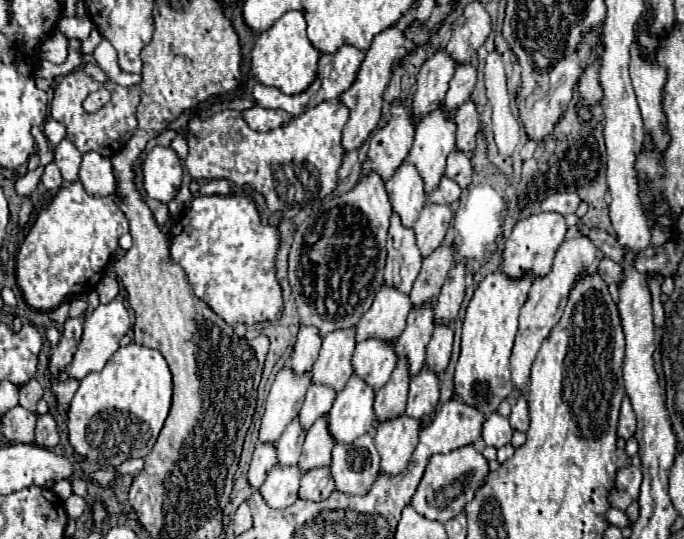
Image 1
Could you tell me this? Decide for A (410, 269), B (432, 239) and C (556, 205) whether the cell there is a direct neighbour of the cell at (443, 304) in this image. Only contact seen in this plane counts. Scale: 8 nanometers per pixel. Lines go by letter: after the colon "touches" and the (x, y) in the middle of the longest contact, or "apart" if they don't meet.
A: apart
B: apart
C: apart

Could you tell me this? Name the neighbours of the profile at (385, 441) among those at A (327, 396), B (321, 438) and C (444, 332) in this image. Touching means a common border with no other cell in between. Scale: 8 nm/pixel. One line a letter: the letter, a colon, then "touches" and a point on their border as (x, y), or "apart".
A: apart
B: apart
C: apart

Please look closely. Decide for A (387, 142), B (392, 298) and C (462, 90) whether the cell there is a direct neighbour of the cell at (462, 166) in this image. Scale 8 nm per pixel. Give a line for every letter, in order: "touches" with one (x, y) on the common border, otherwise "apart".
A: apart
B: apart
C: apart

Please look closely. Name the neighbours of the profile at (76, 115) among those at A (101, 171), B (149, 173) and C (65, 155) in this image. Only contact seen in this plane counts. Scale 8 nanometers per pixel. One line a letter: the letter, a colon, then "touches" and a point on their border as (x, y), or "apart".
A: touches (97, 152)
B: apart
C: touches (74, 145)

